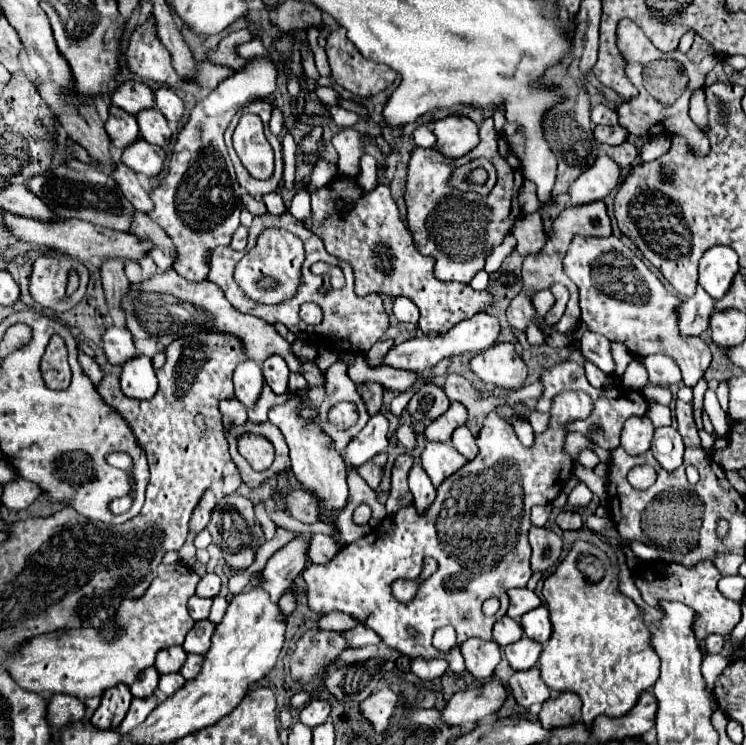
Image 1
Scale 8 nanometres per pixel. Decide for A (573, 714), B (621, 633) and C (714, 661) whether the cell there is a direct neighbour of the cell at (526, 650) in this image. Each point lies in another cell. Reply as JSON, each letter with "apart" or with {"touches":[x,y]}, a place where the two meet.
{"A":"apart","B":{"touches":[539,654]},"C":"apart"}

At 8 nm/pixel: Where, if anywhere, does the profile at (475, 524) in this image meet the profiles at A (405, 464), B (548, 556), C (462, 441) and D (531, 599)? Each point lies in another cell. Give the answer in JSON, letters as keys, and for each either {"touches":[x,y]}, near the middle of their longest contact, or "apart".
{"A":{"touches":[399,509]},"B":{"touches":[530,549]},"C":{"touches":[478,449]},"D":{"touches":[508,596]}}

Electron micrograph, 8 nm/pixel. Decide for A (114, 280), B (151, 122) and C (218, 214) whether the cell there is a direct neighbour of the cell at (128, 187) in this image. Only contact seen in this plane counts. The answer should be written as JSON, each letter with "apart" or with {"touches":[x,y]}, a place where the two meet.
{"A":"apart","B":"apart","C":{"touches":[152,203]}}

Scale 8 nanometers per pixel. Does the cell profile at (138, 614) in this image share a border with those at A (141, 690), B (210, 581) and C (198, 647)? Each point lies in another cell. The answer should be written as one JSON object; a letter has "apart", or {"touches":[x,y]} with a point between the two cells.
{"A":{"touches":[140,673]},"B":{"touches":[196,586]},"C":{"touches":[190,629]}}

